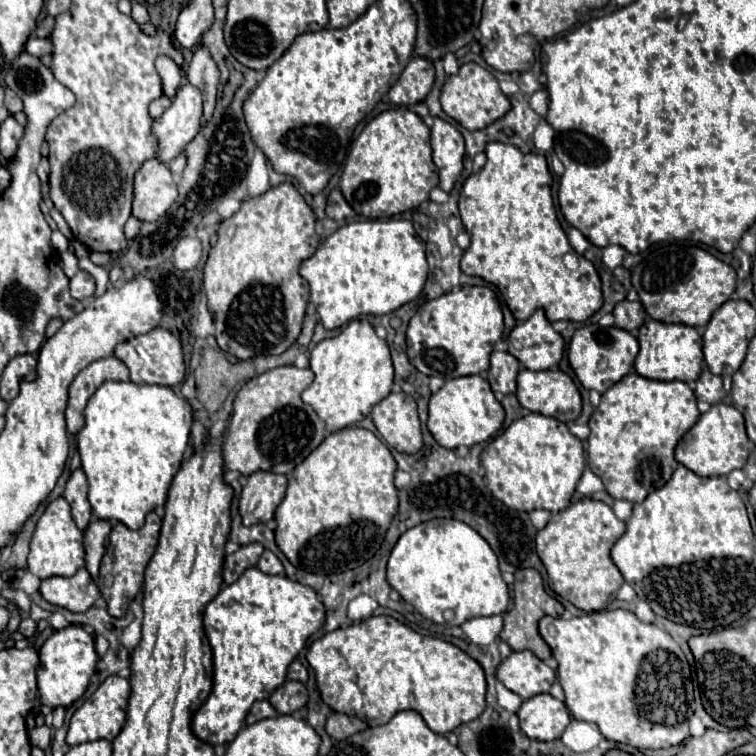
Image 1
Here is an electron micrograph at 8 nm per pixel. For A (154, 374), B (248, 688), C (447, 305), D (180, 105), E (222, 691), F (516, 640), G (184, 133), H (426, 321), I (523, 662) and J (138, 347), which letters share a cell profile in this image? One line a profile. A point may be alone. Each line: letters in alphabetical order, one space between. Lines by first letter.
A J
B E
C H
D G
F
I

